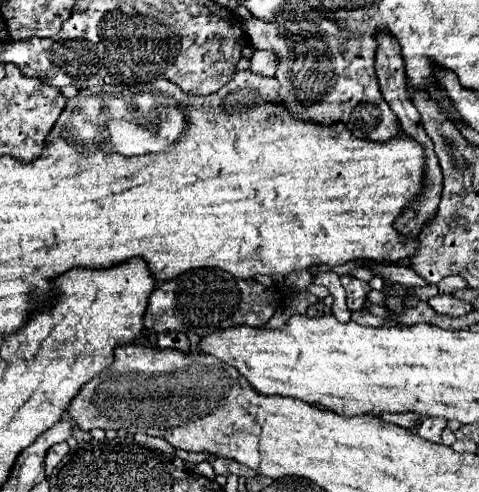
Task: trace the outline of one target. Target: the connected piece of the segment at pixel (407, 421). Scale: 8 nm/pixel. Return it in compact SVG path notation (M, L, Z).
M403 412L403 414L381 414L379 418L381 418L383 422L393 422L393 424L397 424L397 426L401 426L401 428L411 430L411 428L415 428L415 424L417 424L417 420L419 420L419 414L415 414L415 412Z

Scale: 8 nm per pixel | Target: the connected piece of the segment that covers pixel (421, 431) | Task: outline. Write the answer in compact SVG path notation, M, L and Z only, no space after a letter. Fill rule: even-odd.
M425 418L419 428L417 428L417 434L425 440L439 440L441 442L441 432L445 430L447 426L447 420L443 418Z

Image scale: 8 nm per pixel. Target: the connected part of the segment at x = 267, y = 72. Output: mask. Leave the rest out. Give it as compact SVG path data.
M255 52L251 58L251 72L259 74L259 76L273 76L277 70L277 60L273 52Z

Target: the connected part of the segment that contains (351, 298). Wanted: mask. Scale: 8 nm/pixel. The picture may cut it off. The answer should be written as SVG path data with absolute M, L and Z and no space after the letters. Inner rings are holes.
M341 276L341 284L347 292L347 306L349 310L361 310L363 304L365 304L365 296L367 292L371 290L367 282L363 280L357 280L357 278L351 278L351 276Z

